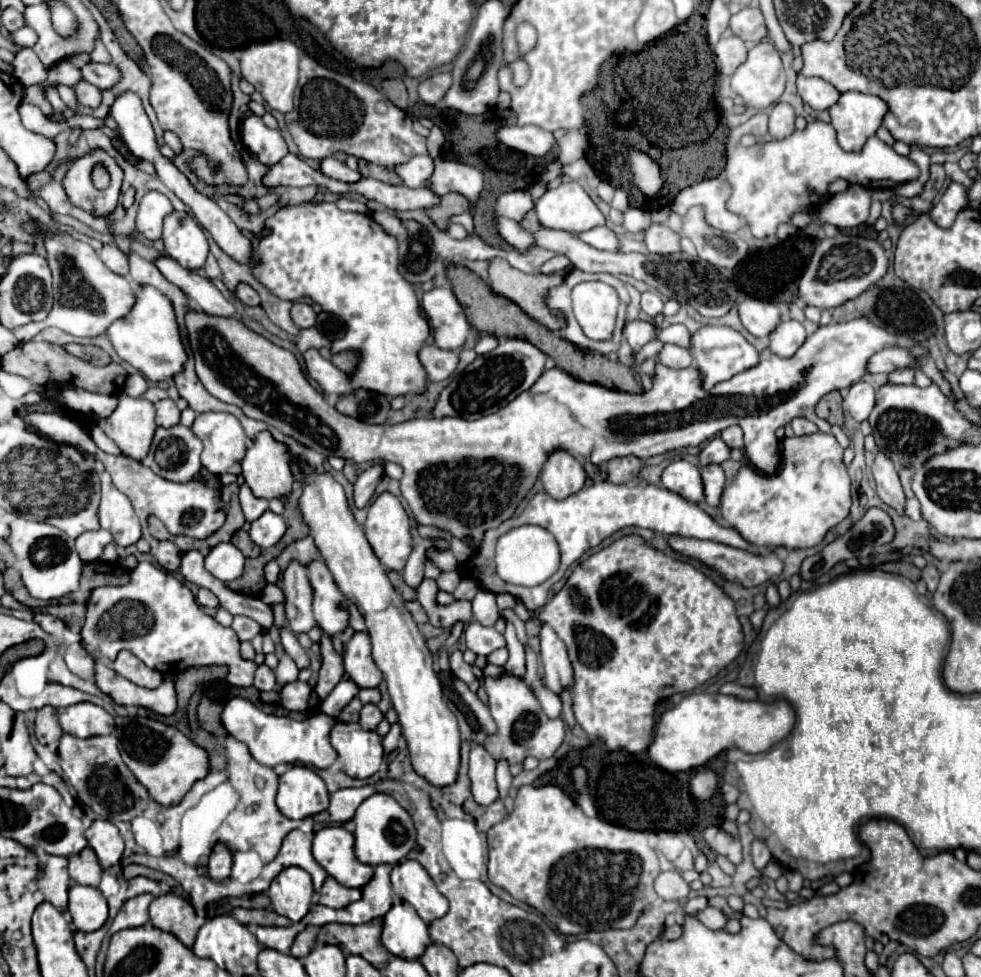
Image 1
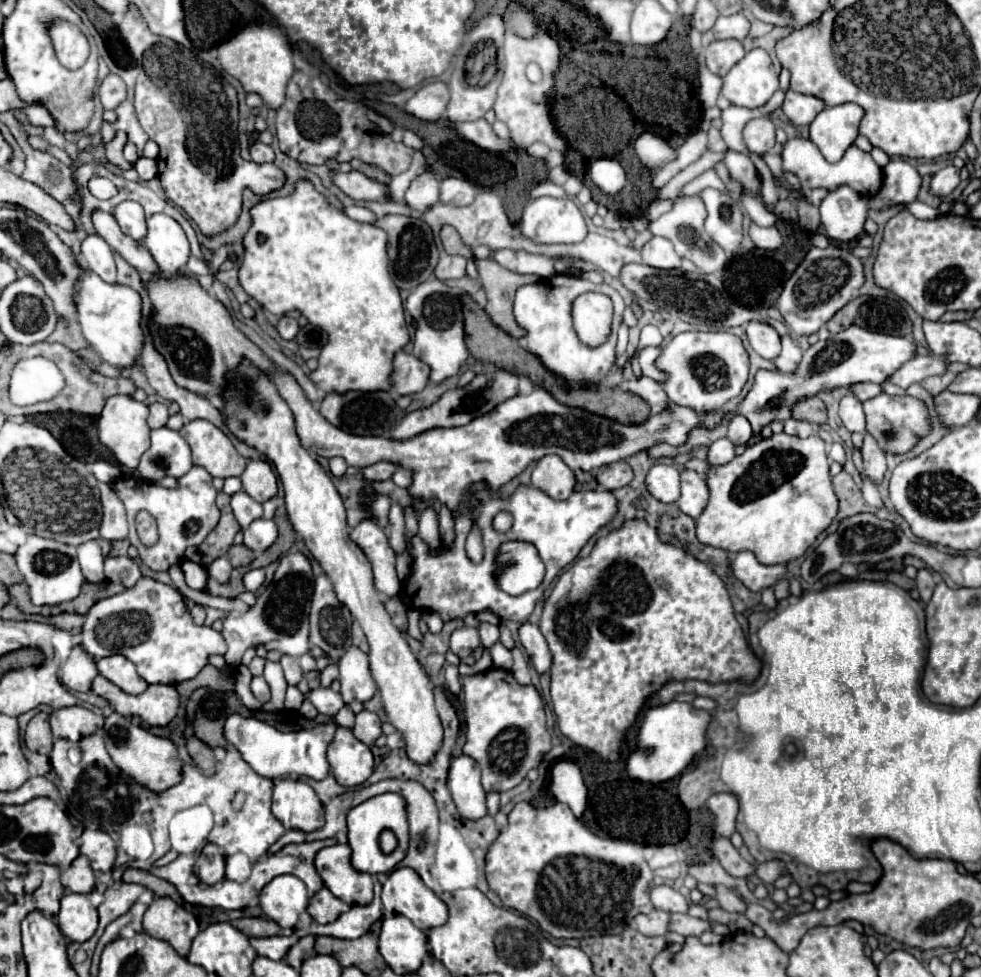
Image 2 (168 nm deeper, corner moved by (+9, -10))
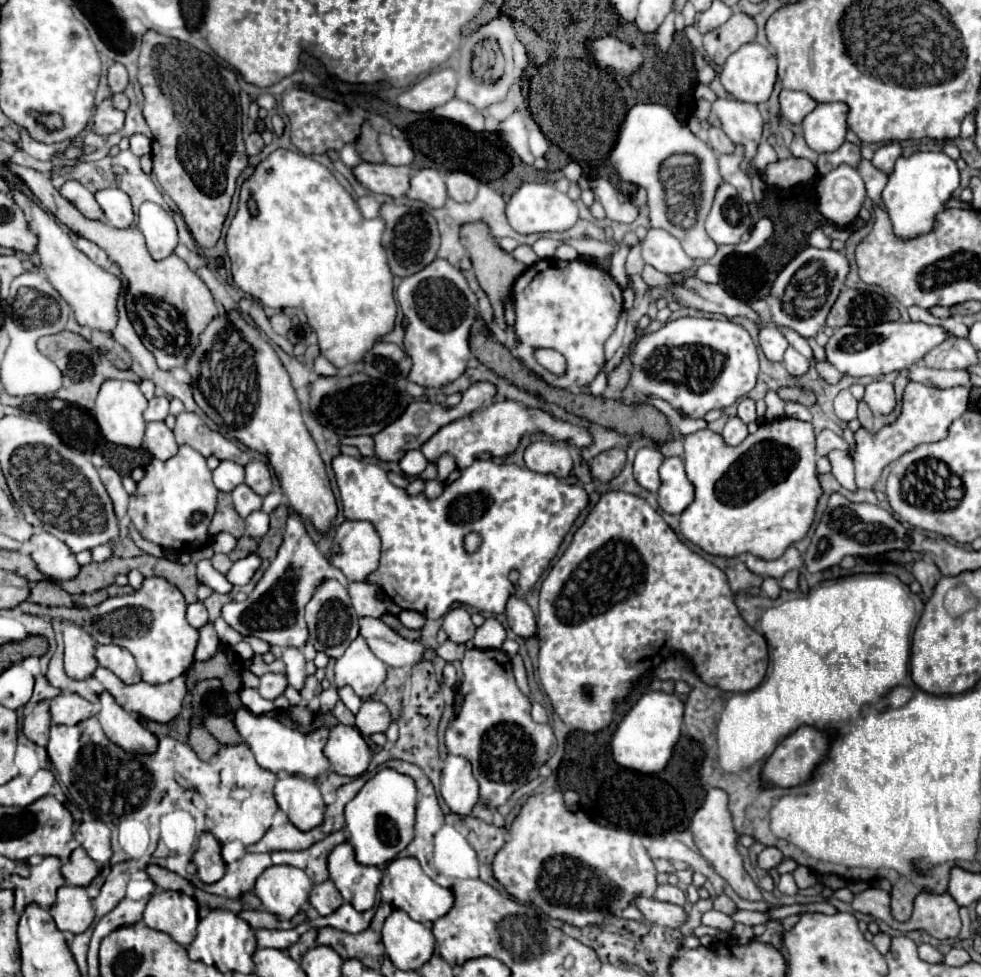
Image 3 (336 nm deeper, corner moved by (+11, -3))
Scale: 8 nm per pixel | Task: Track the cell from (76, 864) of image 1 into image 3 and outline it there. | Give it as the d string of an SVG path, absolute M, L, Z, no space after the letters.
M78 847L72 851L70 861L62 865L62 875L68 885L86 887L98 875L98 865L88 857L88 853L82 847Z

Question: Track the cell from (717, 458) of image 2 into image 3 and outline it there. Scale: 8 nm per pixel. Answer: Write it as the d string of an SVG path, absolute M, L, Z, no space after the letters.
M732 417L732 419L726 423L722 435L724 435L724 441L726 441L728 445L736 445L736 443L742 443L742 441L746 439L748 427L746 427L746 423L744 423L740 417Z

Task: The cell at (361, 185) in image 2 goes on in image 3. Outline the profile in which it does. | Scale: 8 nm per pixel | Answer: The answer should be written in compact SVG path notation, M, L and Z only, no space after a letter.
M360 163L354 167L354 175L364 187L372 193L384 193L394 199L406 195L412 173L412 167L392 167L388 163Z

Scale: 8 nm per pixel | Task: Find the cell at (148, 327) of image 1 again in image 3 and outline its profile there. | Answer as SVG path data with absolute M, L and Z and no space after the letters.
M12 189L10 197L24 211L28 229L38 239L34 257L38 259L40 271L48 277L48 281L56 287L56 291L72 307L76 321L80 325L86 325L86 327L110 333L112 327L116 325L116 299L118 299L118 293L120 293L118 277L114 277L112 273L104 271L102 267L92 263L82 251L78 251L74 247L70 235L68 235L68 231L64 231L56 223L56 219L50 213L46 213L42 207L38 207L24 191Z

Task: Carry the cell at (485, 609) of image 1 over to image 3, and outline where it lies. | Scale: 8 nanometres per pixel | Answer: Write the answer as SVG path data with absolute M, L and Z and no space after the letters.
M488 617L484 625L476 629L476 635L472 641L480 649L500 649L502 643L506 641L506 631L496 617Z

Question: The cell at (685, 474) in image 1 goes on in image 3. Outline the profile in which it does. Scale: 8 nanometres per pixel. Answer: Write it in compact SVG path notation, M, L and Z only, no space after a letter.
M642 447L634 459L634 479L644 489L656 493L660 487L658 467L664 461L664 455L656 447Z

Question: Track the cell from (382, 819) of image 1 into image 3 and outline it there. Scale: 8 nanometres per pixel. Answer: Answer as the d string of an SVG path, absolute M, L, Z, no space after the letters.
M380 769L370 777L360 793L346 805L346 831L348 841L356 851L356 859L362 865L386 865L390 863L414 837L418 791L414 779L396 769Z

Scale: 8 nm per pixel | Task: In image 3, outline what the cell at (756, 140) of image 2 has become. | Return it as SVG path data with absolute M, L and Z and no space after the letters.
M716 99L714 111L722 123L724 133L734 141L744 145L744 167L754 159L760 145L764 121L756 105L738 99Z

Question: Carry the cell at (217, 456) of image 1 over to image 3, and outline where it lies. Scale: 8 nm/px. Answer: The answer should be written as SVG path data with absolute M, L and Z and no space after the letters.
M180 413L176 417L174 437L178 443L198 449L204 457L216 455L220 461L228 459L238 465L250 463L250 455L246 451L236 447L232 441L224 439L220 433L210 431L196 413Z

